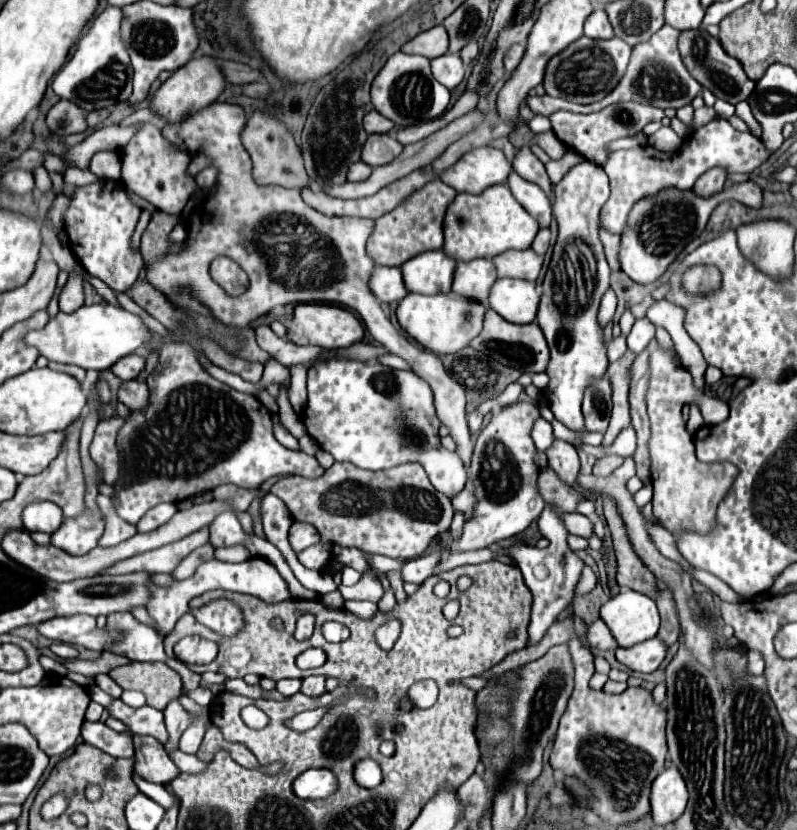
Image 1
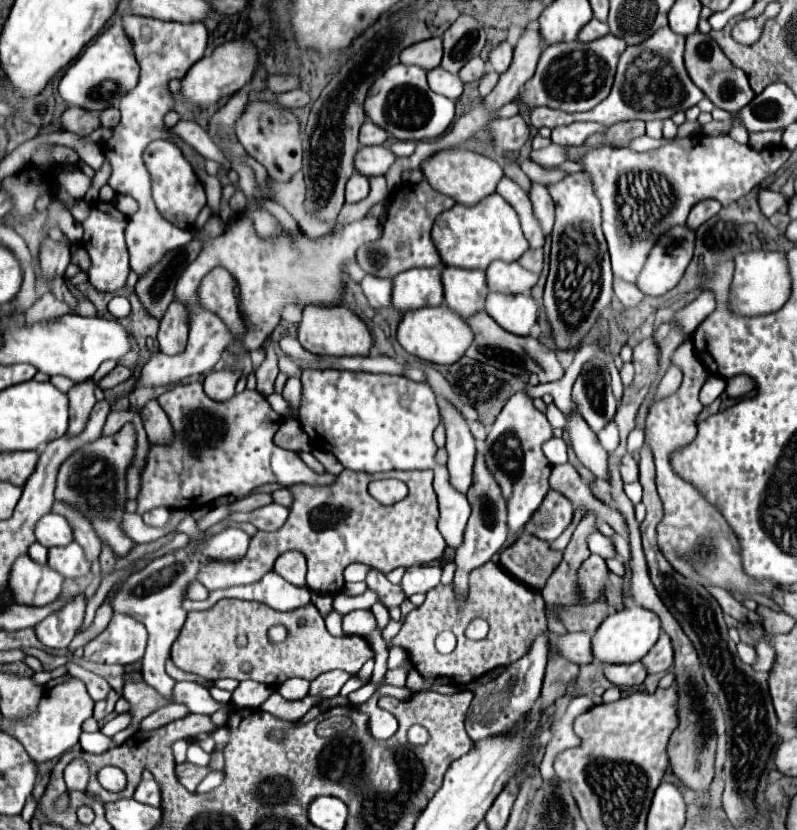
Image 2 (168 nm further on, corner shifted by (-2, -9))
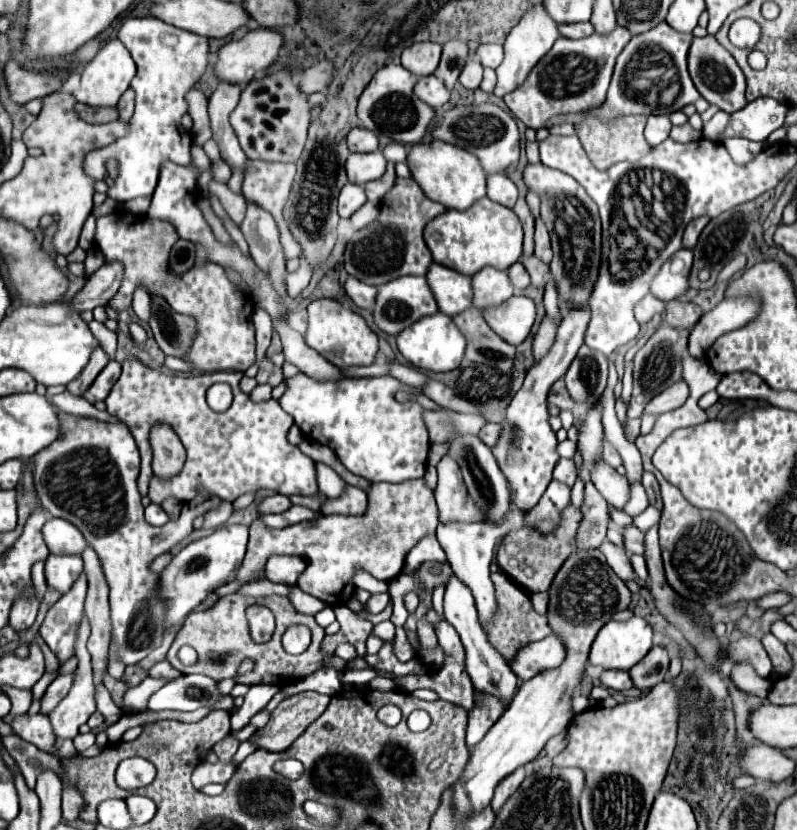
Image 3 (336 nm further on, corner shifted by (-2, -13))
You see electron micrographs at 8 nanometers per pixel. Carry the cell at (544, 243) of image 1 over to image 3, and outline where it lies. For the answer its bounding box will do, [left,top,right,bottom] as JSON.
[509,261,531,291]

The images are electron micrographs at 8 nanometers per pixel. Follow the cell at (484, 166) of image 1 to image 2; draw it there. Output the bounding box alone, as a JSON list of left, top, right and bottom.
[421,147,503,207]

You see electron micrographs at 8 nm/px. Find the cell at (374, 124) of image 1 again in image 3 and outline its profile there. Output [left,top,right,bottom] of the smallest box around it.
[347,127,379,153]

